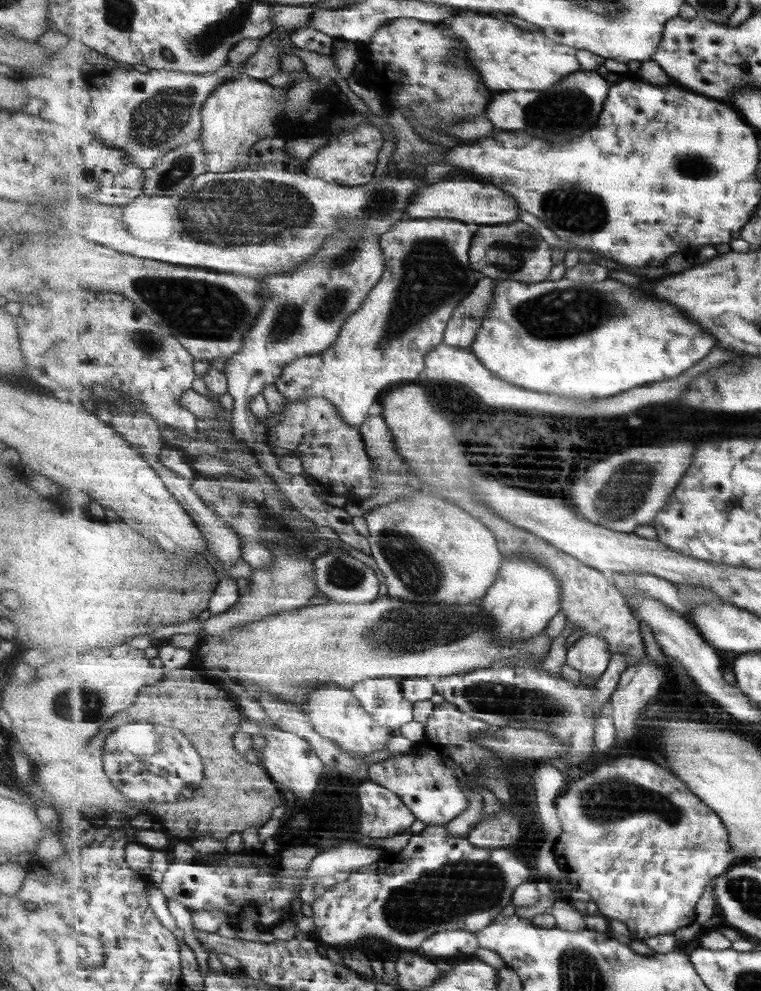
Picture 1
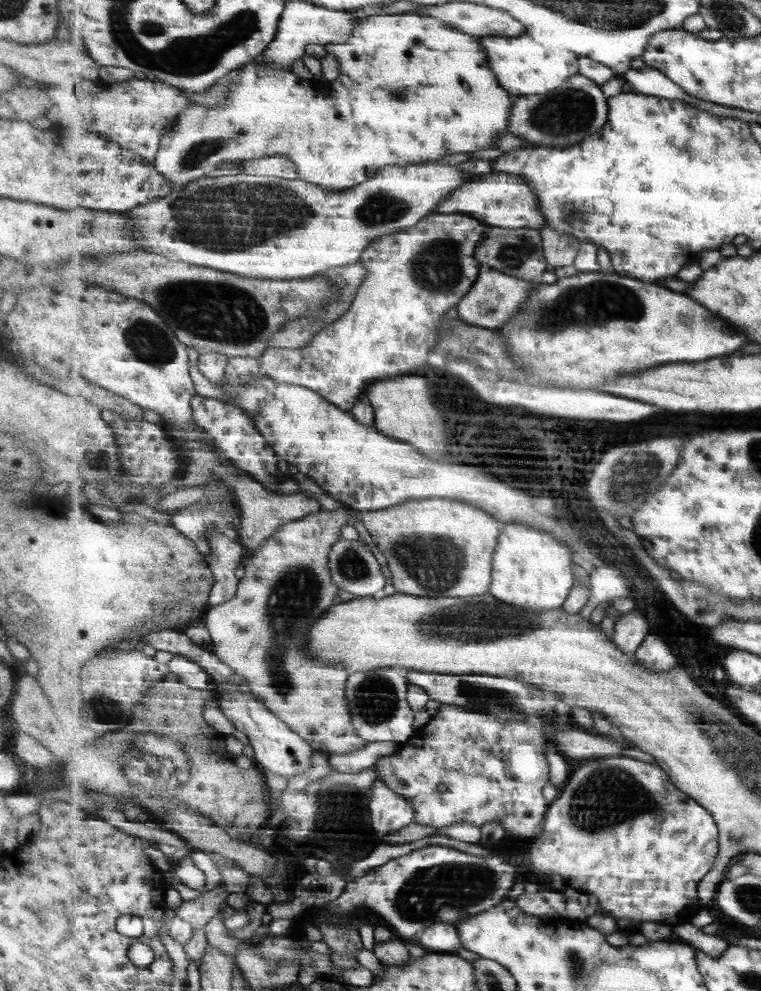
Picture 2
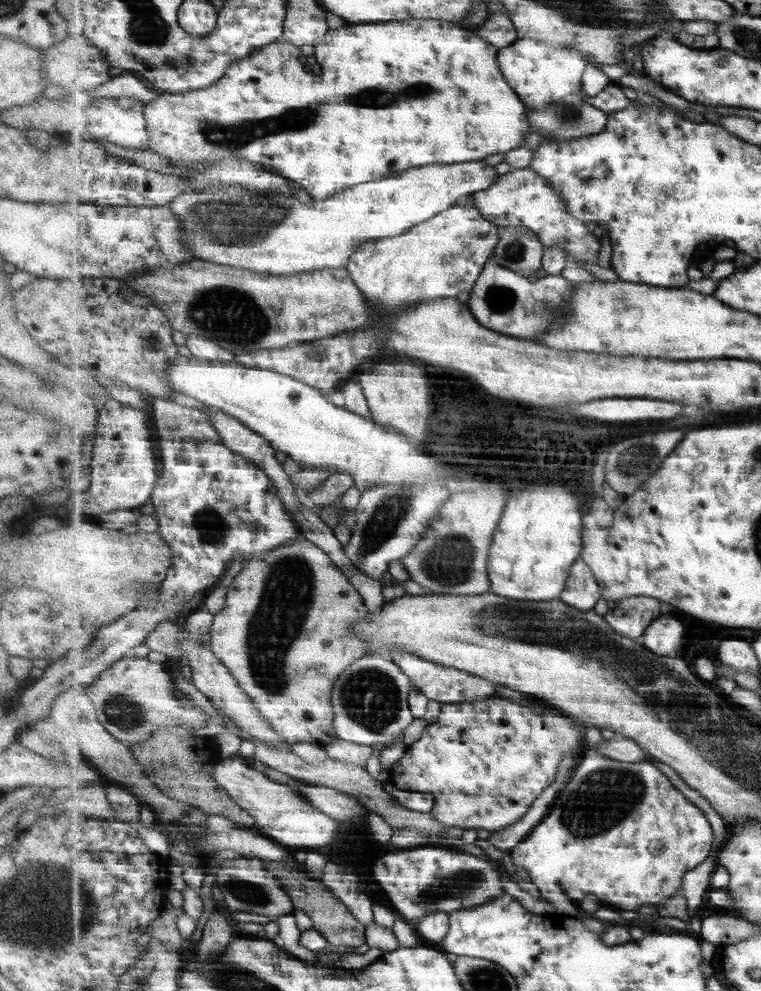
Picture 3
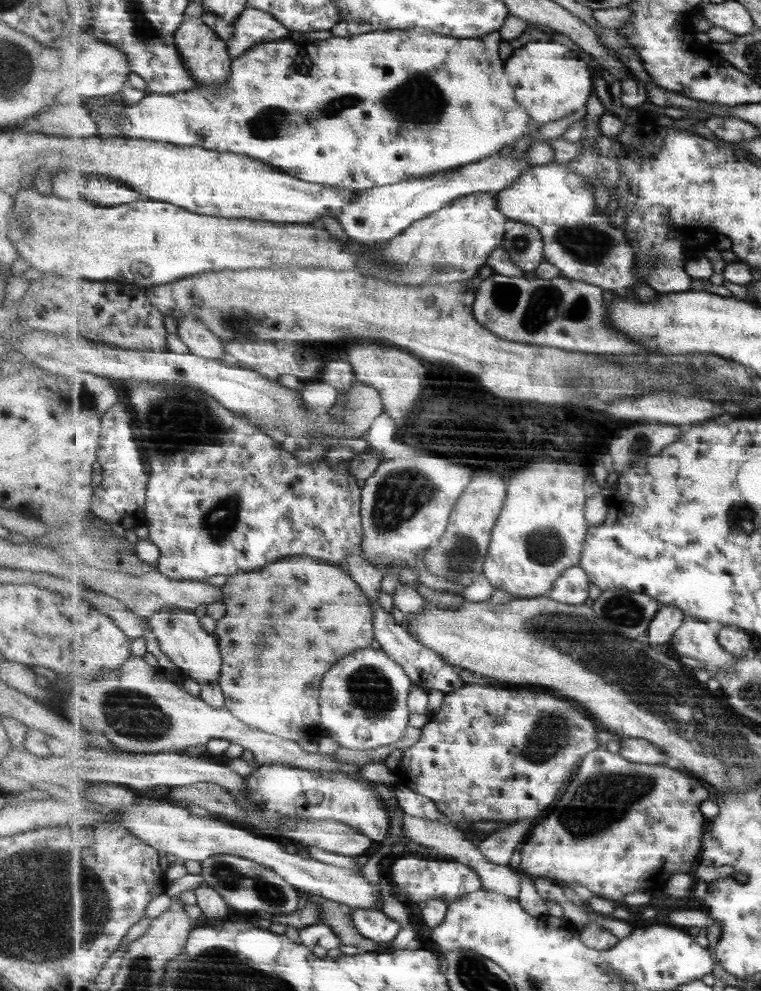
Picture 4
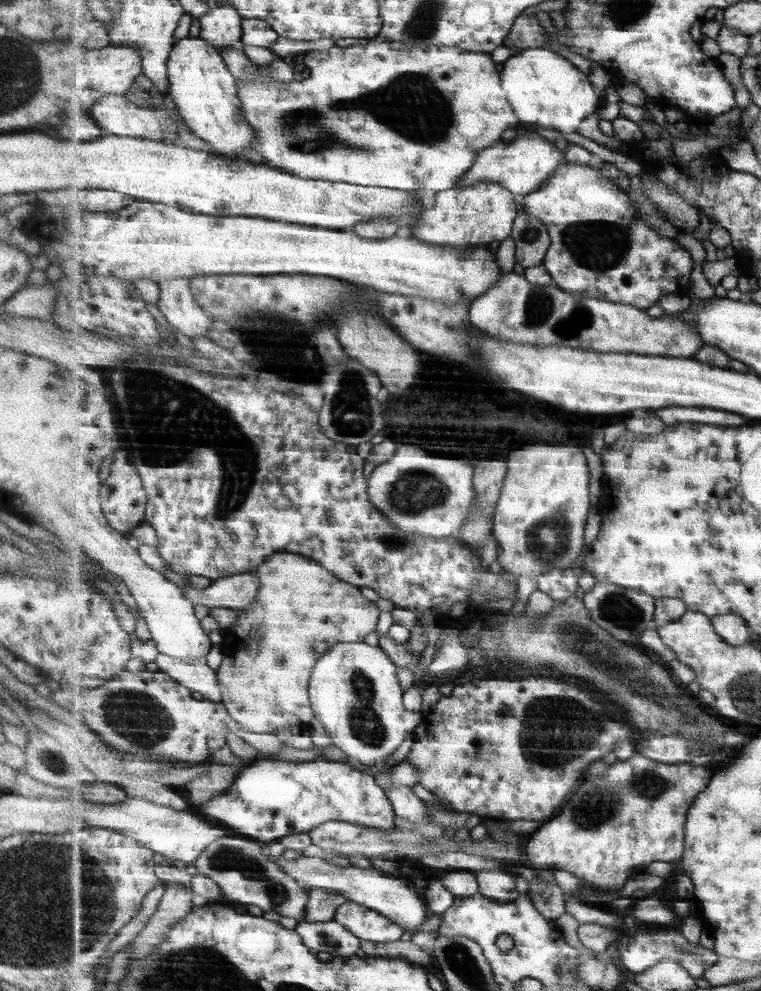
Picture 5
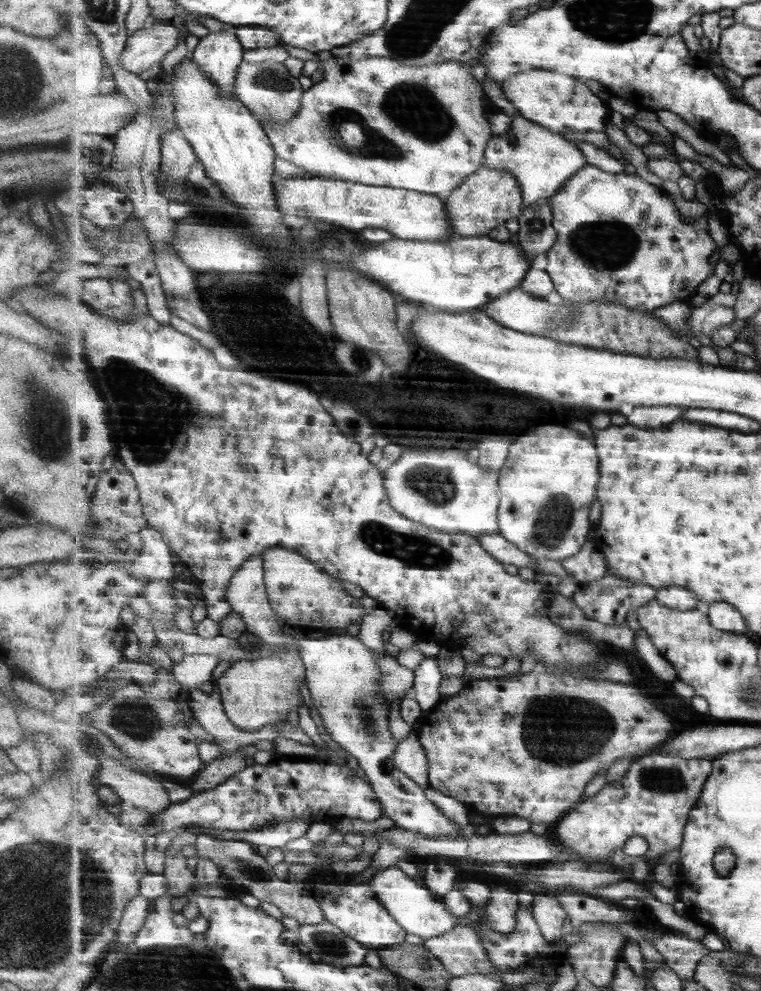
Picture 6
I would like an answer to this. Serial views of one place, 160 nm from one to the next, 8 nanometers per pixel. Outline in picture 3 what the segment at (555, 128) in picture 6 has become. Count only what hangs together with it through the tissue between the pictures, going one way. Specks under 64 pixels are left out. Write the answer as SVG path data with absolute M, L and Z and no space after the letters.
M517 40L511 46L499 50L499 64L511 88L518 92L528 108L557 102L564 96L578 93L583 88L583 75L588 67L587 61L578 51L555 45L541 44L535 40Z

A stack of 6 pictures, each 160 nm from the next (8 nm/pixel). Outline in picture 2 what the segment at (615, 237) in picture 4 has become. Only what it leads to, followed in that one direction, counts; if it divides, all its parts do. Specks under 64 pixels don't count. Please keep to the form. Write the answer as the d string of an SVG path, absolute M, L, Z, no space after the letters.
M507 172L485 173L481 179L476 177L463 183L463 186L445 196L436 210L441 214L457 213L475 217L475 220L480 220L489 227L510 229L529 227L540 230L543 225L548 225L540 213L538 198L531 187L525 184L520 176Z

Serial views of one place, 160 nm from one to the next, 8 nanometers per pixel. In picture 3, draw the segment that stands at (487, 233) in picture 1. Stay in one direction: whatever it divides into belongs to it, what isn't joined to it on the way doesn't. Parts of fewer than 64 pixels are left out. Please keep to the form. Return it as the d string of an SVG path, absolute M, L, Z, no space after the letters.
M504 227L500 229L500 241L492 260L527 277L541 270L546 247L538 234L527 227Z

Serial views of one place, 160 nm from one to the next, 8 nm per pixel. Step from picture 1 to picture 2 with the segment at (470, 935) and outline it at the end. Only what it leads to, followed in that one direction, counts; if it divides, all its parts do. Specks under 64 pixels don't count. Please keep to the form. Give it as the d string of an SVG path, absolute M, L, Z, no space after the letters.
M444 922L422 931L415 941L432 953L456 954L462 949L457 926Z

